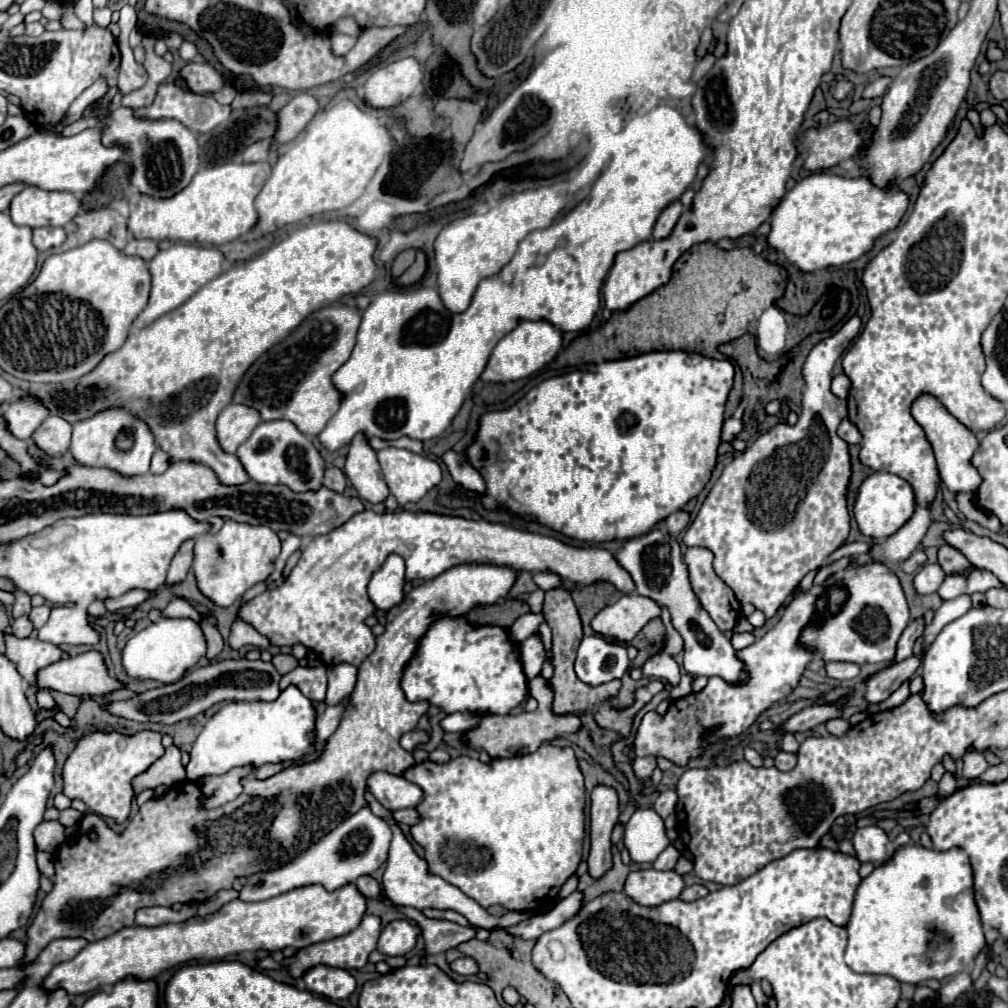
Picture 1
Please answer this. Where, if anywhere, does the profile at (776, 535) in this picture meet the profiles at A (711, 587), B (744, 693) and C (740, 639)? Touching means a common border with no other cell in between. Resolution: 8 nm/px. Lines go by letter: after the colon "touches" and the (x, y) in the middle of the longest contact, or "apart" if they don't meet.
A: touches (714, 569)
B: touches (787, 602)
C: apart

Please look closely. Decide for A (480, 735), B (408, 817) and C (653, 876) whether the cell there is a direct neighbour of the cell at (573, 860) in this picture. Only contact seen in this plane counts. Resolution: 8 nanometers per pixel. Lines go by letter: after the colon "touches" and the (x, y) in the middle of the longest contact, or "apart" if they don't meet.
A: touches (519, 754)
B: touches (420, 817)
C: apart

